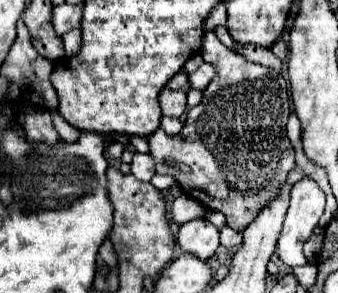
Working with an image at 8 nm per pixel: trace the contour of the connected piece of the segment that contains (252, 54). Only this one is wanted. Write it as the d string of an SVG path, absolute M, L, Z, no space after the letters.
M237 44L237 52L245 58L249 58L251 62L267 66L275 72L279 72L281 66L283 66L283 62L271 50L265 50L265 48L259 48L259 46L241 46L241 44Z

